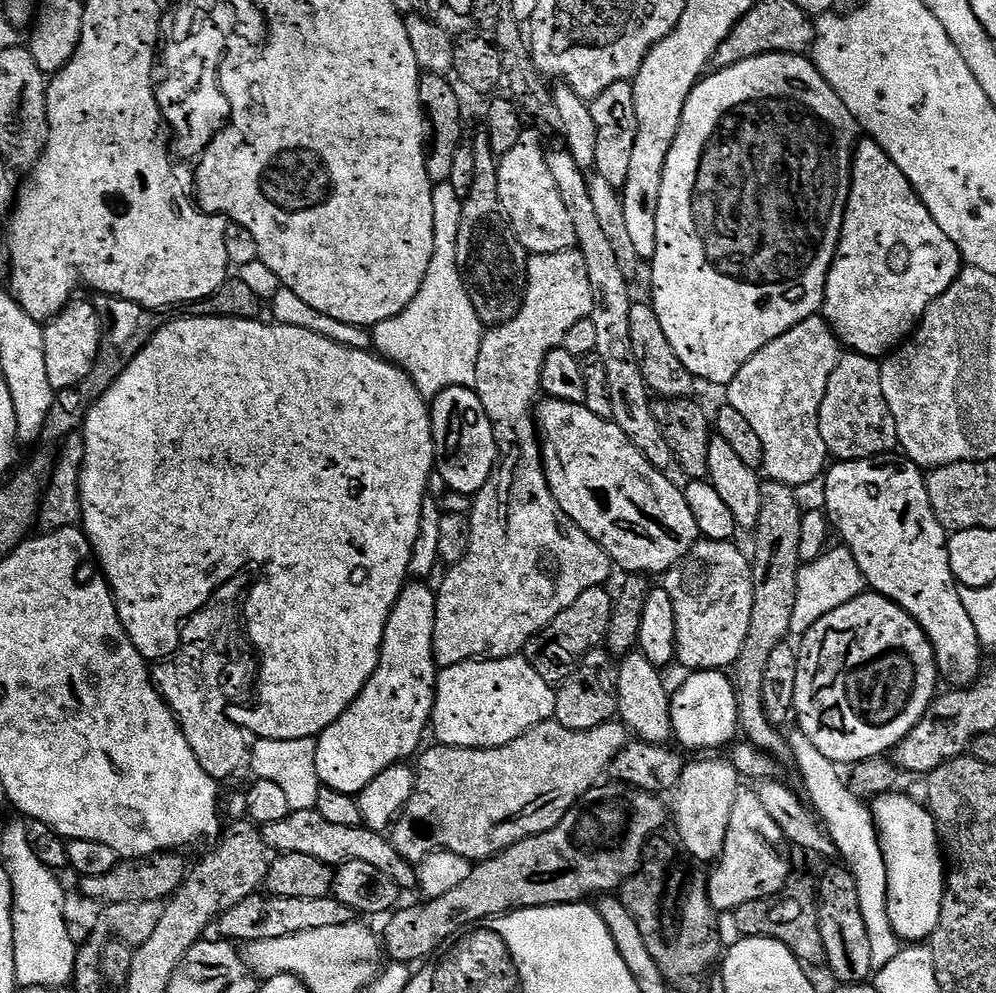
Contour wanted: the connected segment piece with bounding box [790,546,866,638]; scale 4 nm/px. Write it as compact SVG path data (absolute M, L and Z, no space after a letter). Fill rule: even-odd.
M837 546L812 561L801 563L798 574L798 594L794 598L794 614L790 617L790 633L793 637L803 638L807 632L826 614L838 610L838 606L846 606L846 602L854 602L854 598L864 595L866 585L862 570L858 570L858 562L854 562L854 554L849 548Z

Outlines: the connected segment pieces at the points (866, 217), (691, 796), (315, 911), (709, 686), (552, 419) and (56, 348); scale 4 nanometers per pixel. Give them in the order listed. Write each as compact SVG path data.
M871 138L861 139L852 154L852 185L848 191L848 205L844 211L840 241L832 259L832 269L828 271L826 290L824 291L822 315L828 321L832 331L835 332L836 339L840 341L845 349L863 356L883 358L889 355L912 335L916 325L924 317L925 310L956 281L961 267L962 261L958 246L954 246L954 242L950 242L950 238L946 238L946 234L942 234L942 226L938 226L938 222L934 222L934 218L930 218L930 210L926 210L926 206L918 198L918 194L914 190L914 186L910 186L906 174L902 174L902 170L898 170L898 166L894 166L894 162L888 157L886 150L882 150L882 146L878 146L876 140Z
M696 758L693 764L692 761L685 763L674 789L674 820L676 816L676 832L680 835L679 847L684 852L688 851L694 859L711 865L719 861L724 849L726 830L730 826L730 810L734 810L734 798L742 787L742 778L727 759L708 759L712 758Z
M257 894L221 914L218 929L219 935L229 942L262 942L262 938L286 938L286 934L323 930L326 926L351 924L353 920L352 908L338 902L331 894L322 898L282 898Z
M723 671L692 672L687 681L683 683L682 690L674 693L672 701L672 735L675 743L681 749L693 748L696 754L708 754L711 748L720 748L731 745L738 736L738 706L736 705L736 687L731 679L728 680Z
M541 399L534 408L534 419L538 425L538 443L540 445L540 454L544 462L544 473L548 479L550 490L554 494L554 502L558 502L558 506L562 506L562 510L571 520L576 523L580 529L590 538L594 538L594 542L598 542L604 547L604 553L611 558L613 565L617 569L625 568L623 571L628 574L663 574L669 572L671 568L678 563L690 551L696 541L701 539L698 530L698 522L694 522L694 514L690 511L690 506L686 506L686 498L684 497L683 487L668 477L661 469L655 468L650 462L646 462L646 458L638 450L638 446L634 446L634 442L630 442L630 438L626 438L626 434L622 434L622 430L617 424L611 420L603 420L598 418L598 414L594 414L584 404L575 404L574 402L562 402L561 400Z
M73 298L54 319L43 325L44 345L46 346L46 375L50 377L50 386L57 393L67 388L76 388L90 374L98 358L102 326L95 303L90 299Z

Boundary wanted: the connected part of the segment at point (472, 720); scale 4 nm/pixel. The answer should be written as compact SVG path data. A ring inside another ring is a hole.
M523 655L507 656L504 660L467 660L449 668L439 669L436 677L436 701L432 707L430 732L431 735L436 735L436 738L434 738L436 744L445 744L446 746L454 746L455 748L501 748L510 742L514 742L514 738L524 736L526 730L530 730L542 722L553 719L555 714L556 688L544 681L542 674L538 674L538 670L534 670L534 666L530 666L530 662L525 660Z

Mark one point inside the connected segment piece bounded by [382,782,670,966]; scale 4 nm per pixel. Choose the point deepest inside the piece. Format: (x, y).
(598, 846)

